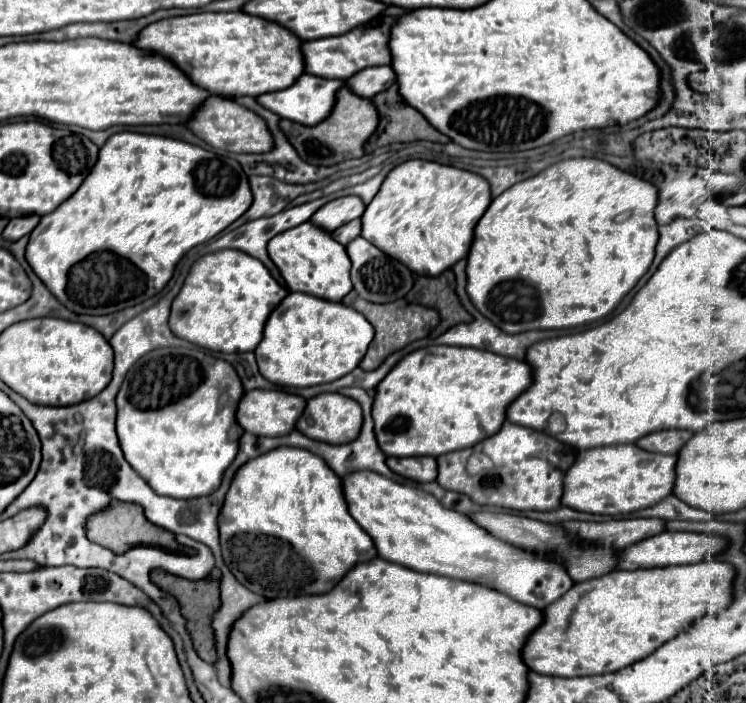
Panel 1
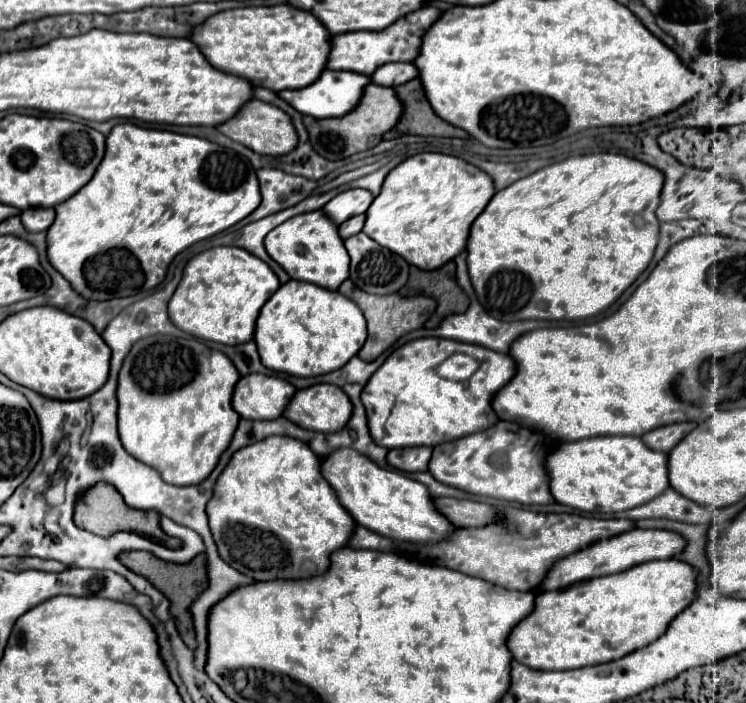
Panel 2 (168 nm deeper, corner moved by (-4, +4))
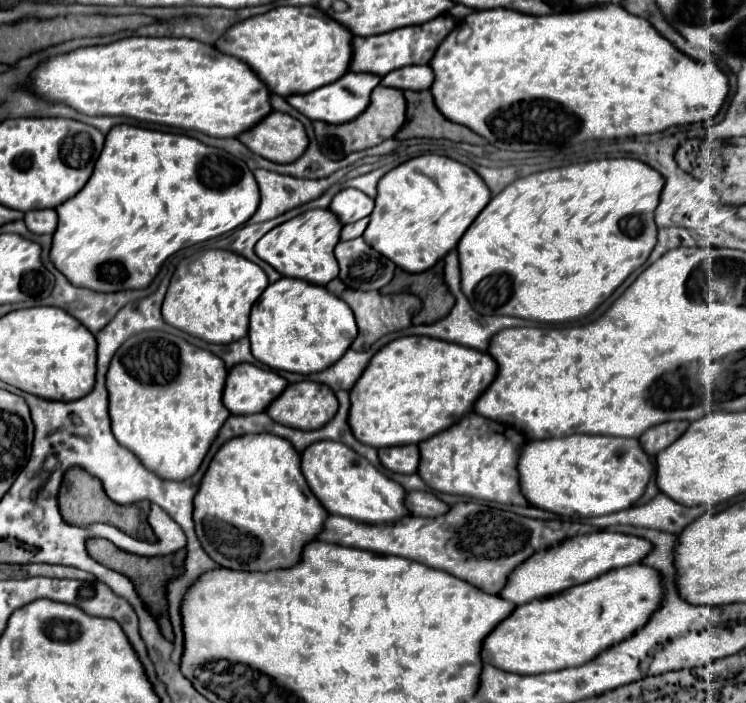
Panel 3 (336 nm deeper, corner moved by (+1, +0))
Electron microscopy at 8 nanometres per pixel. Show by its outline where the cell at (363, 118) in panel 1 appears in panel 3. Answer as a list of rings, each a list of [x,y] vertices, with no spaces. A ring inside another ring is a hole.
[[[376,86],[372,90],[372,96],[370,96],[370,106],[358,118],[354,118],[352,122],[338,124],[338,126],[326,124],[326,122],[312,122],[312,128],[314,128],[320,152],[324,156],[328,156],[330,160],[342,160],[344,156],[348,156],[352,152],[378,146],[384,140],[392,138],[398,132],[398,128],[402,126],[404,116],[406,116],[406,100],[404,100],[402,92],[396,90],[396,88]]]

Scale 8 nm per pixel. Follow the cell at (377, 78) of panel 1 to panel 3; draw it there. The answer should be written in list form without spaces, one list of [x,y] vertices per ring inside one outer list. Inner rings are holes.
[[[404,66],[400,70],[392,70],[392,74],[386,74],[380,84],[400,90],[424,90],[430,88],[434,80],[434,74],[428,66]]]

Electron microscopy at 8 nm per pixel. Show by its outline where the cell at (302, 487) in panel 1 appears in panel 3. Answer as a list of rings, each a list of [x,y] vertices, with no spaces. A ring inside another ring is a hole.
[[[248,434],[228,440],[212,458],[194,496],[194,522],[200,544],[216,564],[230,570],[270,572],[296,566],[304,546],[318,540],[326,518],[328,512],[316,502],[304,482],[304,474],[300,474],[300,454],[286,438],[272,434]]]

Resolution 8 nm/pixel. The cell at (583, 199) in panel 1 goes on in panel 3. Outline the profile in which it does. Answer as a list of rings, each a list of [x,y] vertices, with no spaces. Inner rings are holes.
[[[604,158],[604,160],[592,160],[592,162],[580,162],[570,164],[564,168],[552,168],[544,172],[530,174],[526,178],[518,178],[512,182],[512,186],[506,186],[500,194],[496,194],[486,208],[478,214],[478,218],[470,224],[470,228],[464,232],[462,240],[458,242],[458,256],[460,256],[460,270],[462,270],[462,290],[466,298],[470,300],[472,308],[480,314],[492,316],[518,316],[534,322],[572,322],[578,318],[584,318],[592,314],[606,298],[612,296],[612,292],[634,272],[638,270],[650,256],[650,252],[656,246],[656,224],[654,224],[654,210],[660,202],[660,192],[664,186],[662,174],[656,174],[648,164],[634,160],[634,158]]]

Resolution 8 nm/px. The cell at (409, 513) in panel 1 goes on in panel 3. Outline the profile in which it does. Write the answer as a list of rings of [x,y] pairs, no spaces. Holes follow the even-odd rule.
[[[324,440],[308,446],[302,452],[302,474],[330,514],[346,516],[364,524],[392,524],[410,516],[404,506],[406,490],[342,442]]]

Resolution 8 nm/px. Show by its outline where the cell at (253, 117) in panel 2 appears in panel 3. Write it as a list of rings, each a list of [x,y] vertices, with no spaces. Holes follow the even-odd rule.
[[[270,112],[256,126],[236,138],[250,152],[278,164],[294,162],[308,146],[304,126],[284,112]]]

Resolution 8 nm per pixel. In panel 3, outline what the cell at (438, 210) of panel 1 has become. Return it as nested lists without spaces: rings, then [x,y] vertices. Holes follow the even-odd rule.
[[[424,154],[382,176],[376,206],[362,236],[376,252],[390,258],[402,270],[426,272],[458,246],[462,234],[490,198],[492,192],[472,168],[446,156]]]

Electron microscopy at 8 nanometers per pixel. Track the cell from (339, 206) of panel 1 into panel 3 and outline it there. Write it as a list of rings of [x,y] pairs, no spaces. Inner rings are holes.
[[[356,188],[340,190],[330,204],[330,210],[338,216],[342,224],[350,224],[364,216],[370,216],[372,208],[374,208],[374,200]]]

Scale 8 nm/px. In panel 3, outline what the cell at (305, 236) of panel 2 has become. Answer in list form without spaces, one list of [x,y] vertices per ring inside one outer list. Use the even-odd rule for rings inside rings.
[[[308,210],[276,228],[272,228],[258,244],[256,254],[272,264],[282,276],[306,280],[310,284],[326,286],[330,280],[334,280],[340,272],[334,246],[340,242],[340,220],[330,210]]]

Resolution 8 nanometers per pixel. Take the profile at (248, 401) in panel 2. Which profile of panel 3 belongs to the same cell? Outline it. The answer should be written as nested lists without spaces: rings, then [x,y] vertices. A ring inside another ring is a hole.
[[[238,364],[228,372],[224,386],[224,406],[228,406],[232,414],[260,414],[266,412],[266,408],[284,392],[286,386],[288,382],[276,372],[262,370],[254,364]]]

